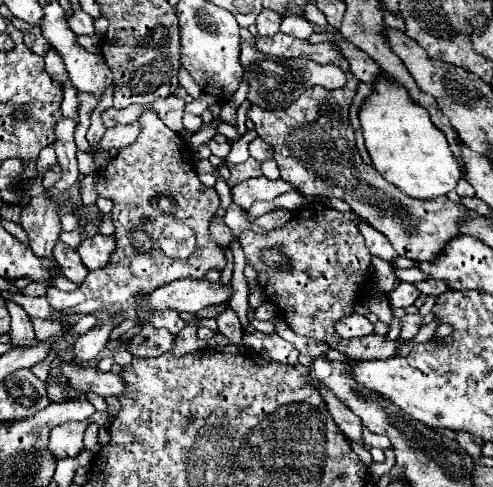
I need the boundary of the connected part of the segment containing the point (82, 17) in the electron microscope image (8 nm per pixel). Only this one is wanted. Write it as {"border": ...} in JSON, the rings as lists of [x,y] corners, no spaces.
{"border":[[[74,10],[72,18],[68,18],[70,28],[78,34],[78,36],[92,36],[94,34],[94,26],[92,26],[92,16],[88,16],[82,10]]]}

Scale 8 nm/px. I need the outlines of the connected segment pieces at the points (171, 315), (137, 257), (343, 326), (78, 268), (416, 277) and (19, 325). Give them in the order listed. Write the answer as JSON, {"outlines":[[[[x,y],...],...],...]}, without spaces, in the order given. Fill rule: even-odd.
{"outlines":[[[[140,308],[138,316],[140,316],[140,320],[150,320],[156,328],[166,328],[174,336],[178,336],[180,330],[186,326],[186,322],[180,318],[180,314],[176,310],[162,310],[162,312],[148,314],[144,308]]],[[[146,108],[144,114],[138,118],[140,122],[140,136],[136,138],[136,142],[132,142],[126,148],[118,150],[118,156],[112,158],[112,162],[108,164],[108,168],[98,172],[98,196],[110,198],[114,202],[112,208],[112,216],[114,216],[114,236],[116,236],[116,252],[112,254],[110,262],[106,268],[90,272],[88,278],[82,282],[82,286],[76,292],[62,292],[56,288],[50,288],[46,298],[50,302],[50,306],[58,308],[58,310],[68,310],[84,300],[100,300],[104,308],[119,307],[120,316],[124,319],[138,321],[136,313],[136,296],[138,294],[146,294],[156,290],[158,286],[172,282],[172,280],[180,280],[180,278],[204,278],[204,274],[212,268],[222,270],[226,266],[226,258],[224,252],[220,248],[216,248],[210,240],[208,234],[208,222],[210,218],[218,212],[220,208],[220,200],[214,188],[206,188],[200,180],[198,174],[192,166],[192,152],[190,146],[184,142],[184,138],[170,130],[158,116],[156,110]],[[174,222],[182,222],[186,226],[190,226],[196,232],[196,250],[192,256],[188,256],[186,260],[178,260],[178,258],[170,258],[164,254],[164,250],[158,246],[158,238],[162,234],[162,230],[168,224]]],[[[352,314],[352,316],[346,316],[342,318],[338,324],[336,324],[336,332],[342,336],[342,338],[356,338],[356,336],[368,336],[372,334],[374,326],[372,322],[362,316],[362,314]]],[[[60,240],[54,246],[54,258],[62,268],[62,274],[72,280],[72,282],[82,282],[88,274],[88,268],[82,264],[80,256],[76,254],[76,250],[72,250],[70,246],[64,246],[64,242]]],[[[420,268],[400,270],[400,272],[396,272],[396,276],[398,276],[398,280],[402,280],[402,282],[410,282],[410,284],[416,284],[416,282],[420,282],[420,280],[428,280],[428,278],[430,278],[430,276],[428,276],[426,272],[422,272]]],[[[6,298],[6,306],[12,318],[12,346],[22,346],[22,344],[32,344],[34,342],[34,328],[30,322],[30,316],[22,310],[20,304],[16,304],[12,298]]]]}

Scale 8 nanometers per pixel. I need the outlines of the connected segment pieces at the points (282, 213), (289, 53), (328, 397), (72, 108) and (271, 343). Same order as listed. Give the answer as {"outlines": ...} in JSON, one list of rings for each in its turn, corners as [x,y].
{"outlines":[[[[280,208],[280,210],[272,210],[272,212],[266,212],[264,216],[256,218],[254,224],[260,226],[264,232],[270,232],[270,230],[276,230],[276,228],[284,226],[290,218],[292,218],[292,212]]],[[[274,34],[272,38],[256,36],[256,48],[274,58],[308,58],[316,64],[336,64],[340,66],[348,82],[340,90],[328,90],[322,86],[312,86],[298,96],[288,108],[280,110],[262,110],[258,106],[248,108],[248,118],[256,124],[258,136],[268,142],[274,150],[274,160],[280,168],[280,178],[288,180],[294,188],[298,188],[306,196],[326,196],[344,200],[364,222],[368,222],[378,232],[386,234],[390,244],[400,256],[418,260],[418,262],[434,262],[444,246],[460,236],[460,226],[476,216],[474,210],[468,210],[464,204],[450,202],[446,196],[436,200],[416,200],[400,192],[396,186],[386,182],[372,164],[364,164],[356,140],[354,130],[348,118],[348,110],[352,98],[356,94],[358,78],[348,70],[348,62],[340,58],[340,50],[336,44],[322,42],[312,44],[308,40],[300,40],[288,34]]],[[[320,388],[320,394],[332,414],[332,418],[336,420],[338,428],[344,432],[344,436],[350,440],[350,442],[356,442],[360,446],[364,446],[364,438],[362,438],[362,420],[348,408],[344,406],[332,392],[326,392],[324,388]]],[[[72,82],[62,84],[64,88],[64,100],[62,100],[62,114],[64,116],[72,116],[76,118],[76,110],[78,110],[78,100],[76,100],[76,90],[72,86]]],[[[270,334],[264,340],[264,350],[266,350],[266,354],[270,356],[272,362],[288,364],[288,366],[298,364],[298,350],[290,342],[282,340],[278,334]]]]}

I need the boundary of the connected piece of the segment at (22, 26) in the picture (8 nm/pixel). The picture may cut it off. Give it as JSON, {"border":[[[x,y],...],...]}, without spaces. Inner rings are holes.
{"border":[[[12,16],[12,24],[24,34],[24,42],[26,42],[26,46],[28,46],[34,54],[40,54],[40,56],[46,54],[46,50],[50,48],[50,44],[48,44],[48,40],[42,36],[40,28],[30,26],[30,24],[26,24],[26,22],[20,22],[16,16]]]}

